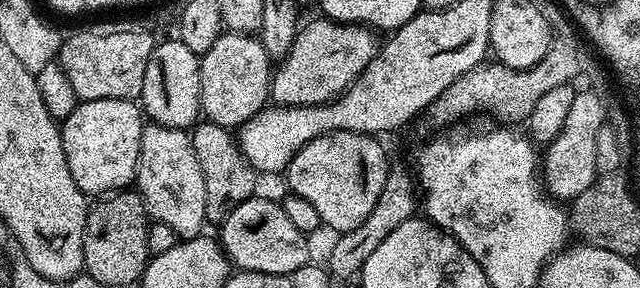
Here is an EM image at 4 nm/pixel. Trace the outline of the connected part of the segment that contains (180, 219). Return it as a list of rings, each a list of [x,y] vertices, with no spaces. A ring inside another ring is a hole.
[[[153,122],[145,126],[134,187],[144,198],[149,216],[155,222],[170,225],[181,240],[201,234],[203,227],[200,226],[206,223],[206,181],[202,181],[202,165],[194,157],[192,136],[187,130]]]

